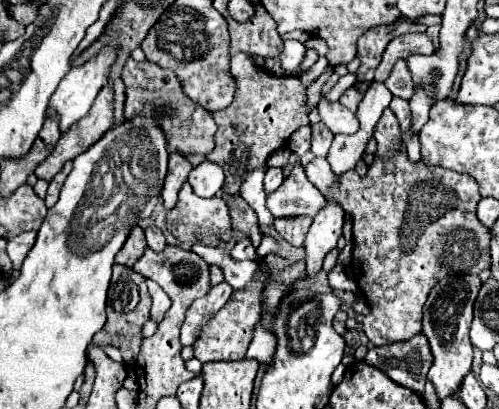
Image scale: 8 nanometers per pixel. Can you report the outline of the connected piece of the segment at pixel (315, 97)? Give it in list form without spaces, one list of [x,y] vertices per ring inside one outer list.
[[[328,66],[328,68],[326,68],[326,72],[324,72],[324,74],[314,82],[314,84],[310,84],[310,86],[308,86],[308,108],[310,108],[310,110],[312,110],[312,108],[320,102],[320,98],[322,98],[320,88],[322,88],[322,84],[326,82],[328,72],[334,72],[334,66]]]

